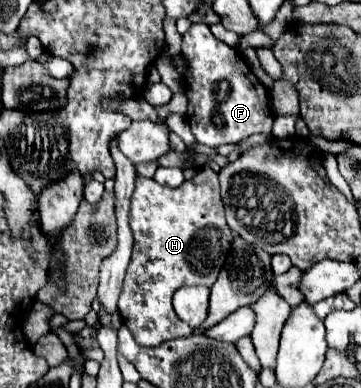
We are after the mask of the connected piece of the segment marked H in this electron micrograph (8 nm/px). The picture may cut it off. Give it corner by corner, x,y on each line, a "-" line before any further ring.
203,166
195,178
185,180
179,188
167,188
151,178
137,176
129,222
135,244
119,296
123,324
141,346
157,346
165,340
191,336
193,328
175,316
171,296
189,284
205,284
211,288
235,238
225,222
217,172

